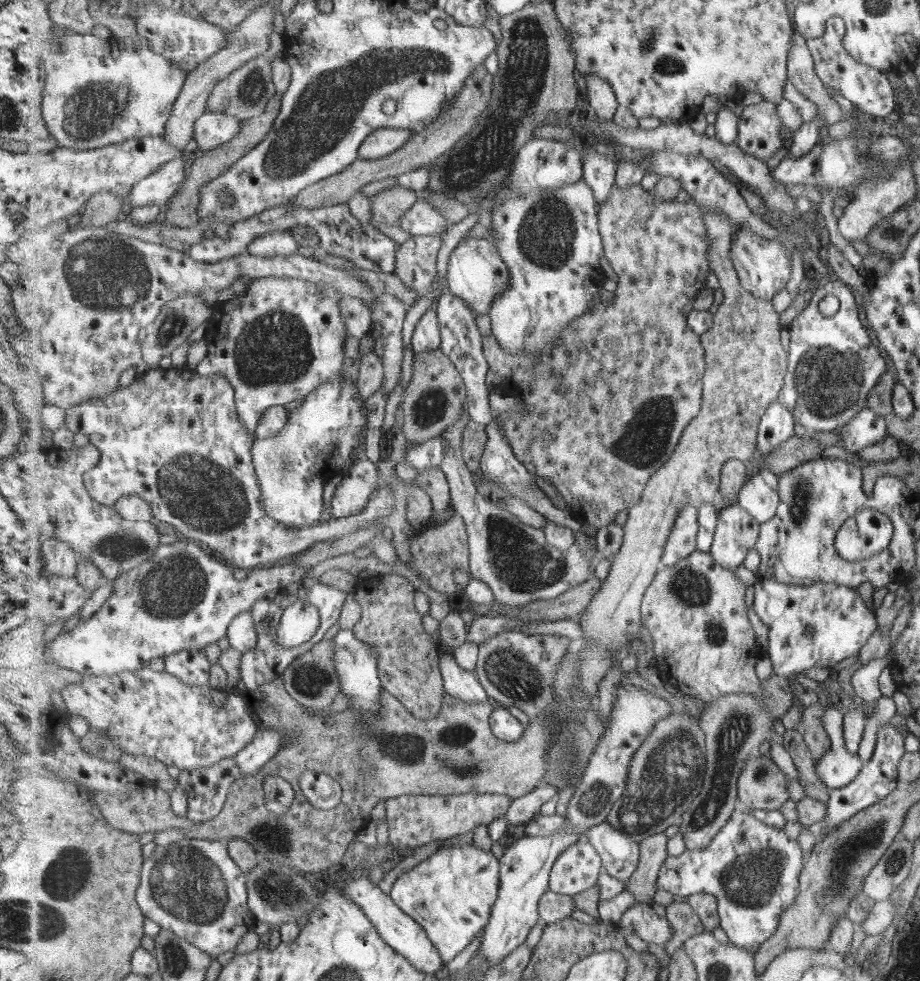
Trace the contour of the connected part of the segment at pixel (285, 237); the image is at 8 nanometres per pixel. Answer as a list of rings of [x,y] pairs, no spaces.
[[[282,229],[259,236],[248,247],[248,252],[261,257],[287,257],[297,254],[297,248],[299,244],[291,236],[291,231]]]

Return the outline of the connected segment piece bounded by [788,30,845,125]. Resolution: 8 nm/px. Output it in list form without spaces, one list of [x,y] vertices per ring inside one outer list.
[[[799,31],[793,35],[793,48],[789,50],[788,76],[801,94],[805,95],[820,109],[828,125],[843,122],[843,110],[839,102],[830,95],[829,88],[815,70],[815,60],[807,44],[808,39]]]

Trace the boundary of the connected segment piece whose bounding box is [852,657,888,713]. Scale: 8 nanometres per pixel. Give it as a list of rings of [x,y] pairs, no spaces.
[[[877,658],[869,661],[853,675],[852,683],[857,702],[865,708],[867,713],[873,711],[873,707],[877,706],[877,699],[883,696],[880,692],[879,678],[881,671],[886,667],[888,667],[888,659]]]

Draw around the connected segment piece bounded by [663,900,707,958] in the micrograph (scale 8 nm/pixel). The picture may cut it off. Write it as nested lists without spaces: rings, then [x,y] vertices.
[[[685,900],[672,902],[666,907],[666,920],[671,922],[672,935],[663,949],[670,958],[682,948],[687,939],[707,932],[701,916]]]

